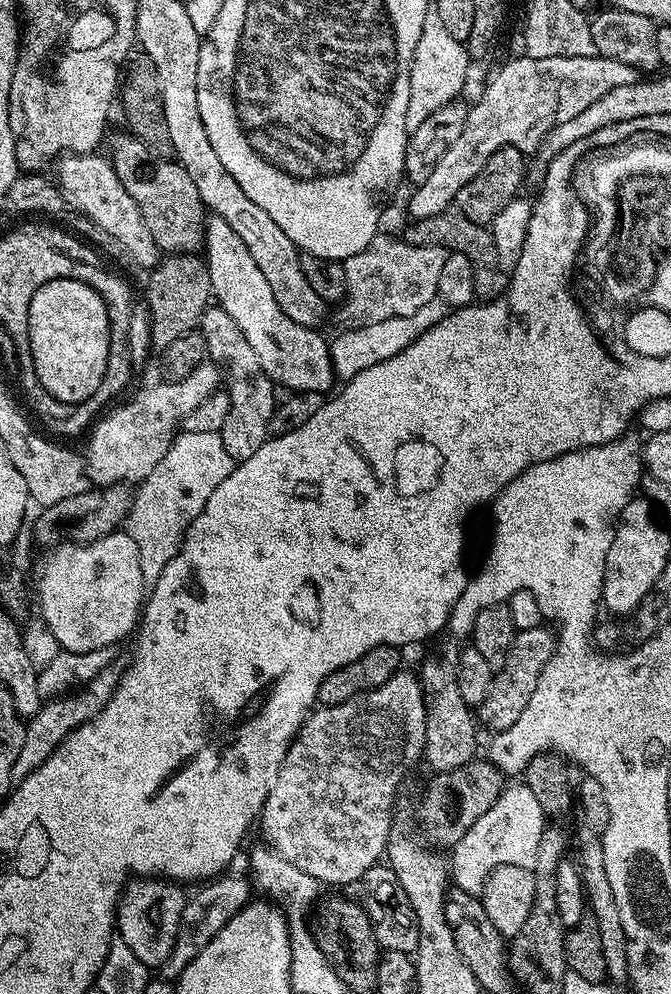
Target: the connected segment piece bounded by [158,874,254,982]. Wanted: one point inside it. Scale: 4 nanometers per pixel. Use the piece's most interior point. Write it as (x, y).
(221, 899)

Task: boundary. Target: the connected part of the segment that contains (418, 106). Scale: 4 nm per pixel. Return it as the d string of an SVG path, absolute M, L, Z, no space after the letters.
M435 10L426 14L422 38L414 50L414 62L410 70L410 106L406 106L406 122L409 129L426 122L434 110L446 106L451 100L461 95L464 83L468 80L470 57L467 47L458 38L450 38L444 24L438 19Z

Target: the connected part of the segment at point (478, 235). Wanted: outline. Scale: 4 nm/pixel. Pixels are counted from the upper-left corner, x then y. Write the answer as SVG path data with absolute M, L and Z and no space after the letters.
M459 210L440 212L425 220L412 220L409 228L402 232L403 239L409 244L437 244L449 252L466 254L474 269L472 291L481 301L497 300L508 287L509 277L506 269L498 262L498 250L494 246L491 231L483 224L470 222Z

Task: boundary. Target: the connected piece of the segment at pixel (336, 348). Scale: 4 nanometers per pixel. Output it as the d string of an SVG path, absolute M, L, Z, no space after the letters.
M439 299L426 302L426 306L421 306L419 310L414 310L414 314L406 314L402 318L386 318L386 322L374 322L374 326L362 326L361 328L344 328L341 336L331 341L332 349L332 370L337 377L341 376L341 381L347 382L354 378L362 370L367 370L370 366L378 366L378 362L386 362L386 358L394 358L414 338L418 338L430 326L437 324L446 314L446 308Z

